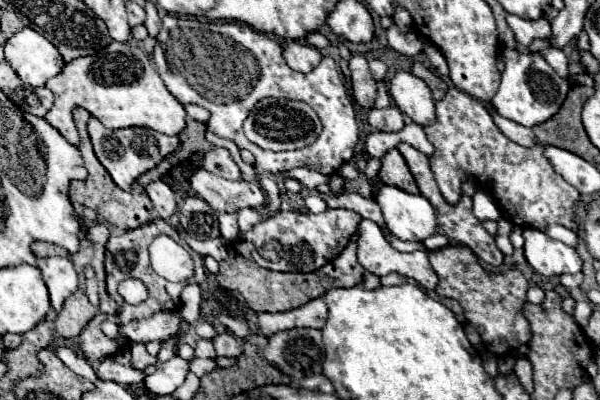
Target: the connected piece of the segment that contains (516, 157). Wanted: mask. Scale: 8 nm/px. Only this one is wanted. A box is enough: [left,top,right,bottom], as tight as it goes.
[425,88,579,230]

